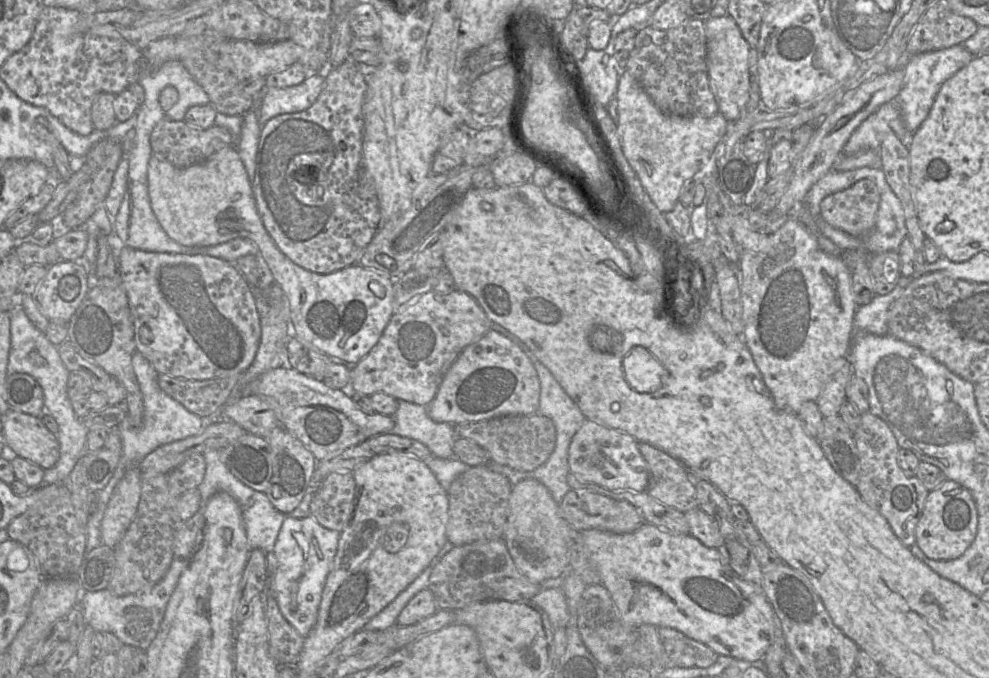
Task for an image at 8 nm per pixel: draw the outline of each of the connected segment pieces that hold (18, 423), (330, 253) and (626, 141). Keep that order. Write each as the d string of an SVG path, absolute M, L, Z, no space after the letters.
M10 408L1 416L2 440L11 456L18 456L40 466L52 468L59 459L60 445L41 417Z
M351 57L334 68L325 70L325 84L316 102L308 109L296 112L281 114L271 118L262 128L259 138L258 151L256 156L255 176L252 180L252 189L257 205L259 216L263 225L280 251L298 266L320 274L329 274L358 263L366 247L380 228L380 208L377 191L370 174L362 163L363 143L363 103L367 91L367 84L360 71L360 65Z
M627 69L620 71L615 97L619 114L617 131L623 152L659 211L669 212L685 182L700 176L716 160L717 145L729 122L720 112L705 118L661 111Z

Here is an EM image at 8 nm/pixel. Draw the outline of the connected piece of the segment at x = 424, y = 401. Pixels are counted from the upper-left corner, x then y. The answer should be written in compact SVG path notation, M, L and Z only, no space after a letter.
M457 289L449 293L428 291L404 307L396 308L377 344L351 368L347 389L367 396L383 392L397 400L428 406L458 355L465 347L488 332L492 323L477 301L466 292Z

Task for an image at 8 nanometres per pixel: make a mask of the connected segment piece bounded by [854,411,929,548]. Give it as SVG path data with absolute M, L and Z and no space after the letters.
M870 411L861 414L860 425L854 433L860 460L860 477L856 489L871 508L888 522L895 536L907 548L915 543L915 528L924 509L928 492L916 476L907 477L898 464L900 447L886 424Z

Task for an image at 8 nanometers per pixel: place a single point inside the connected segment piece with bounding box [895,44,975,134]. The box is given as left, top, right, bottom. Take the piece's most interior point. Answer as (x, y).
(925, 73)

